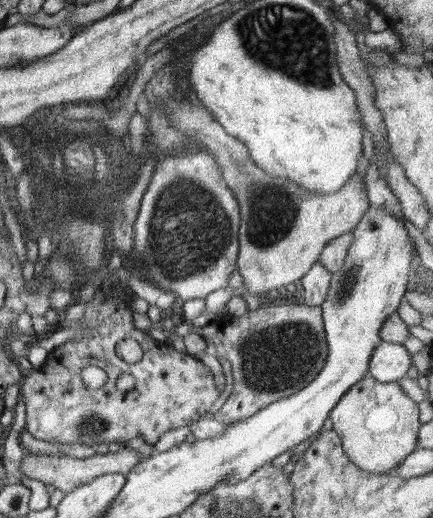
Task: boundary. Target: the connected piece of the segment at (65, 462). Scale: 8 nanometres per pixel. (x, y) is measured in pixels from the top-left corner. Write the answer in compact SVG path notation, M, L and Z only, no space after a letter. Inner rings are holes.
M123 446L119 452L114 452L114 454L96 454L95 456L90 456L90 458L82 458L81 460L68 456L36 456L29 453L26 456L22 456L20 470L28 478L41 480L45 485L52 484L60 489L62 493L67 493L94 480L97 476L117 473L128 475L132 471L132 468L140 462L141 459L136 450L129 446Z

